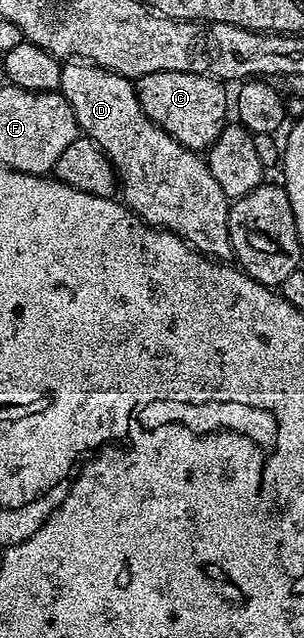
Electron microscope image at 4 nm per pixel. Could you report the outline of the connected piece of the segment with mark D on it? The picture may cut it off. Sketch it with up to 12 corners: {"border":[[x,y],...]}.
{"border":[[69,59],[59,92],[120,200],[210,259],[230,199],[130,78]]}

